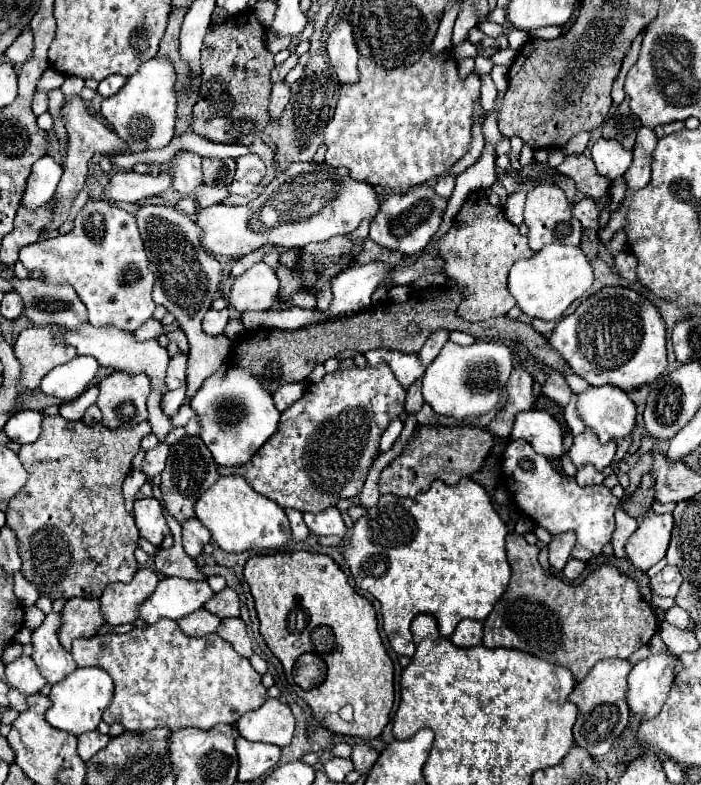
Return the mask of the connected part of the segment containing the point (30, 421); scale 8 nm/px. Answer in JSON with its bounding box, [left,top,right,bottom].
[5,410,43,444]

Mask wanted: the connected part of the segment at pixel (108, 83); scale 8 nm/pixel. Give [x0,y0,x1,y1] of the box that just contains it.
[97,74,127,98]

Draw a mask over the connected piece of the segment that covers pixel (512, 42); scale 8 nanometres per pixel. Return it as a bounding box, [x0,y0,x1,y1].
[507,29,529,51]

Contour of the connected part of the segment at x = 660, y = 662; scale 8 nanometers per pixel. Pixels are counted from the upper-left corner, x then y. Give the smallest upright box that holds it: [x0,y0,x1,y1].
[627,650,675,720]

